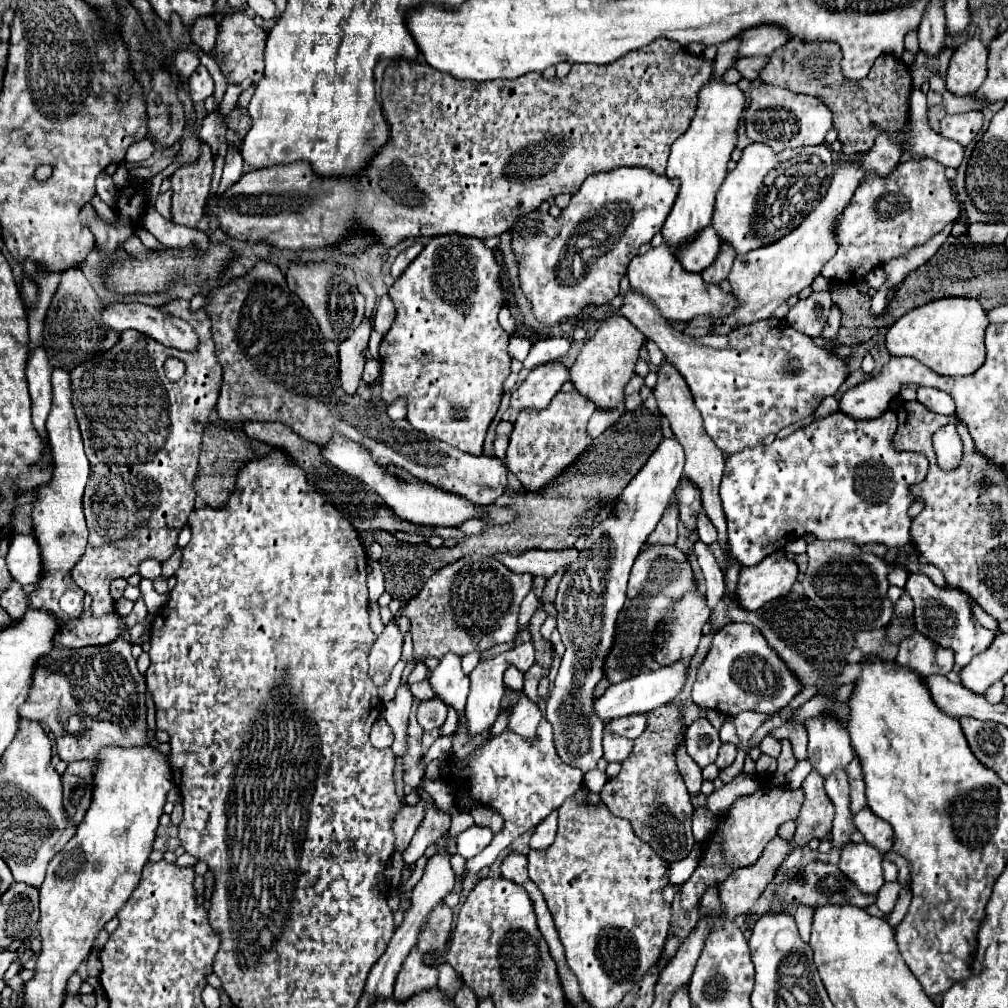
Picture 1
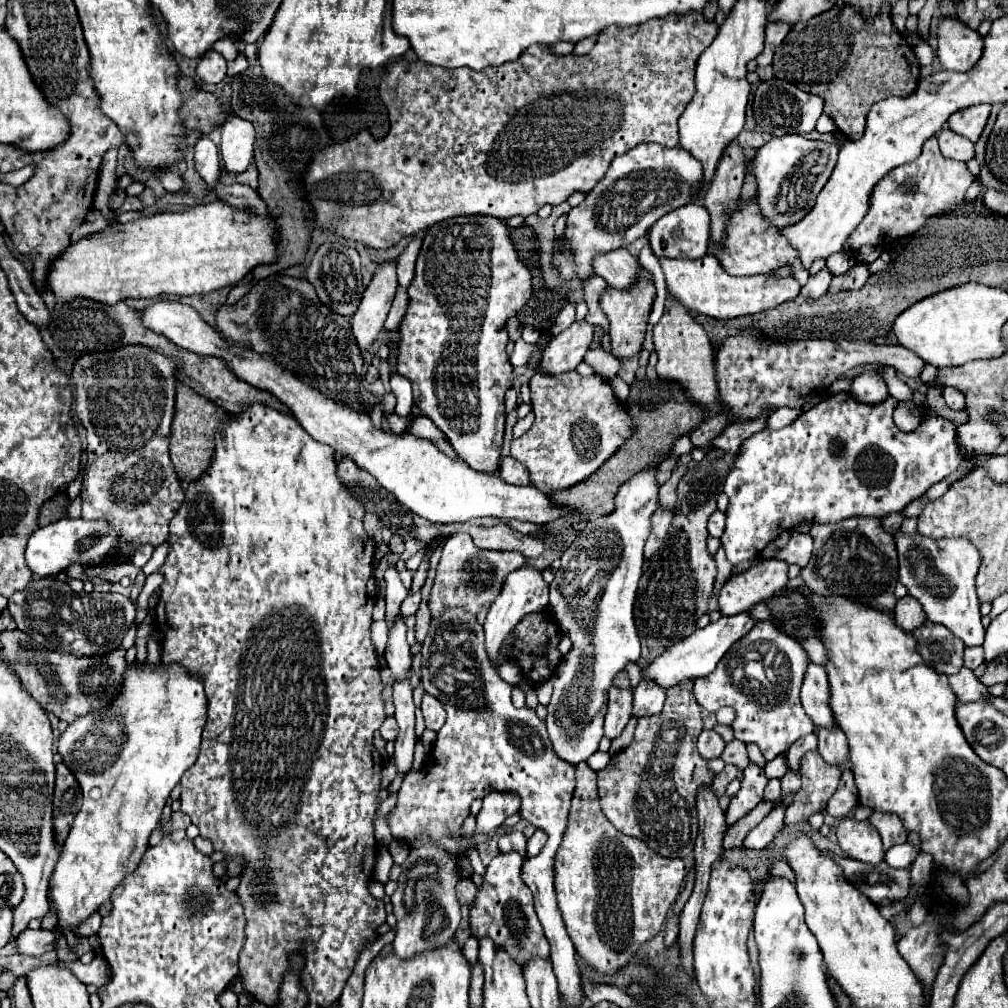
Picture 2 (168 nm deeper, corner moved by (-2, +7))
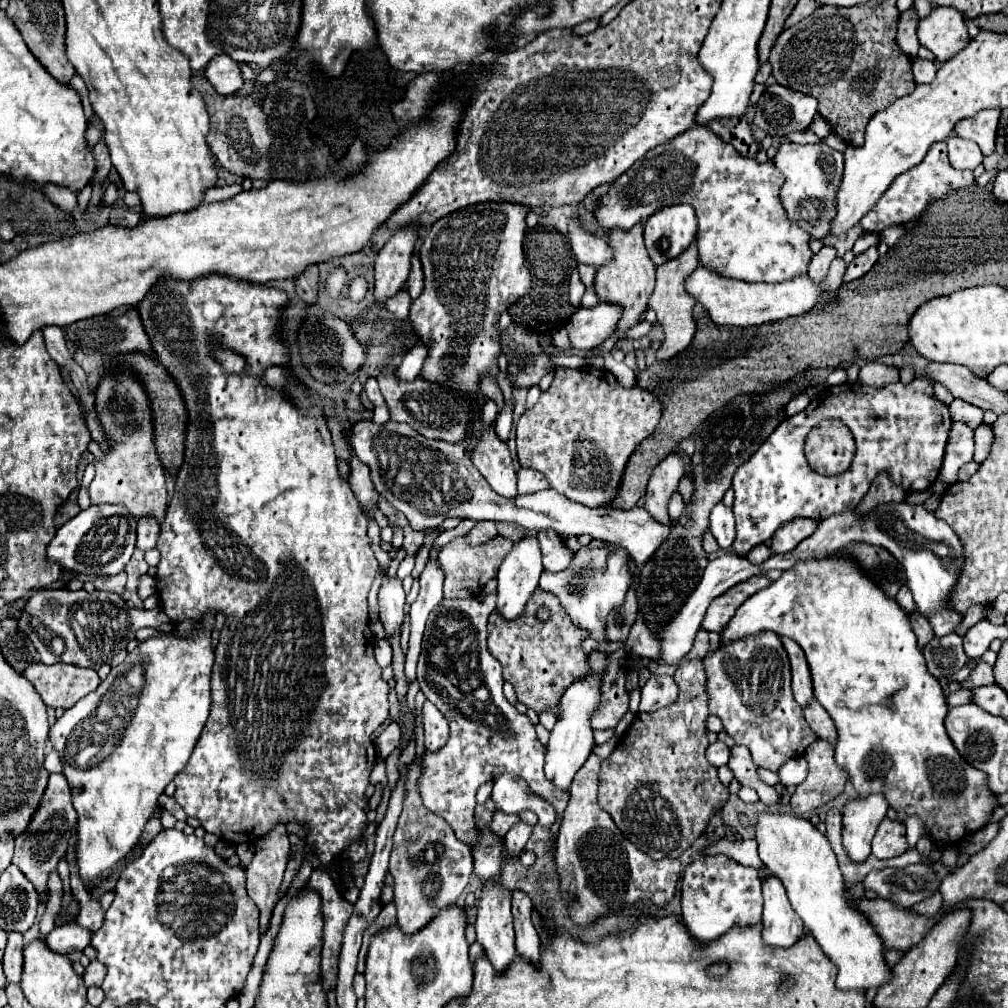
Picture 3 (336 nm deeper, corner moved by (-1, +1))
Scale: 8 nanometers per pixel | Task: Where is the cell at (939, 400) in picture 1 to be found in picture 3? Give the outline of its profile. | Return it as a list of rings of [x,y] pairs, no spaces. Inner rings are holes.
[[[955,399],[949,405],[949,411],[951,411],[953,421],[961,421],[961,423],[969,425],[971,429],[977,429],[983,423],[983,411],[977,409],[977,407],[973,407],[973,405],[967,405],[965,401]]]

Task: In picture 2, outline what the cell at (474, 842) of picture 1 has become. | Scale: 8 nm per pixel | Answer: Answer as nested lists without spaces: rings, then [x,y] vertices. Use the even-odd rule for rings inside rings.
[[[490,793],[484,797],[484,805],[476,817],[476,833],[494,833],[510,815],[520,807],[520,801],[512,793]]]

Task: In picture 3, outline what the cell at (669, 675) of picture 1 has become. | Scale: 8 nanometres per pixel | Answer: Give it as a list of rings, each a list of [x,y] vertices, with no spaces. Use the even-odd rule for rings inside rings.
[[[835,553],[799,561],[795,569],[783,571],[771,587],[761,589],[737,609],[731,623],[721,633],[721,645],[761,631],[787,635],[805,651],[815,699],[827,709],[837,727],[835,761],[843,765],[859,797],[883,793],[895,811],[919,815],[935,841],[959,843],[963,837],[985,827],[997,805],[995,795],[987,787],[987,775],[963,761],[947,737],[943,725],[947,715],[943,687],[925,667],[925,657],[917,647],[907,611],[903,611],[893,597],[887,597],[883,589],[871,585],[871,581],[859,573],[859,565],[839,561]],[[947,789],[959,793],[947,795]]]

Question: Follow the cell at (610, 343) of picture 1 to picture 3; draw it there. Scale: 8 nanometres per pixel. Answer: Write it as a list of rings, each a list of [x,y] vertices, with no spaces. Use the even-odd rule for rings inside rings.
[[[643,225],[631,229],[609,229],[609,243],[613,249],[611,265],[601,265],[595,273],[595,291],[601,301],[623,305],[623,317],[617,329],[625,331],[639,323],[641,313],[647,309],[647,299],[655,289],[655,263],[651,261],[643,243]]]

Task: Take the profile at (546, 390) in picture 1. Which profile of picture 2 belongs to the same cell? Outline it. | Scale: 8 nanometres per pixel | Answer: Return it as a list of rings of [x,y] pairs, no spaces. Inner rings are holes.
[[[574,321],[560,335],[552,337],[542,351],[538,373],[542,375],[562,375],[574,371],[588,351],[594,335],[594,325],[586,321]]]

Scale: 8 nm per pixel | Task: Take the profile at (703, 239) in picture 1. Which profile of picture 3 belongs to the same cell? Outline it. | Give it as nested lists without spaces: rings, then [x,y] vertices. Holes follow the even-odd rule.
[[[687,203],[659,209],[645,221],[645,245],[655,265],[679,257],[697,235],[697,215]]]

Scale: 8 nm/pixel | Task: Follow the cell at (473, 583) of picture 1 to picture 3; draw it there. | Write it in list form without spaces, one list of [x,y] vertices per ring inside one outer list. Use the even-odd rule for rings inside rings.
[[[503,535],[495,537],[495,541],[487,541],[487,545],[467,545],[463,537],[449,541],[439,551],[439,563],[445,571],[445,597],[477,597],[483,591],[485,583],[497,573],[503,557],[511,551],[511,545],[513,543]]]

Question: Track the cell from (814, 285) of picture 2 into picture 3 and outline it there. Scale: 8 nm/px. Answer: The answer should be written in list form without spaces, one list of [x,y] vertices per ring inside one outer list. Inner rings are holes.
[[[825,245],[819,253],[815,253],[811,257],[811,261],[809,261],[809,275],[811,275],[811,279],[821,281],[827,275],[827,271],[829,271],[831,259],[835,259],[835,249],[829,247],[829,245]]]

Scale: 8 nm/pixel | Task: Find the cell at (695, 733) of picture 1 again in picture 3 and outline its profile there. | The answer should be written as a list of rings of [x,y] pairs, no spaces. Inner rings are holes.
[[[721,741],[711,743],[711,745],[709,745],[709,749],[707,749],[707,759],[709,759],[709,763],[711,763],[711,765],[715,765],[715,767],[727,765],[729,755],[731,755],[731,749],[729,749],[725,743],[721,743]]]

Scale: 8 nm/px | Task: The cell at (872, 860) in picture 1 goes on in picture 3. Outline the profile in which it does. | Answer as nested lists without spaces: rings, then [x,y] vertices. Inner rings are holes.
[[[881,793],[849,799],[843,807],[843,847],[853,861],[871,855],[871,839],[887,815],[887,799]]]

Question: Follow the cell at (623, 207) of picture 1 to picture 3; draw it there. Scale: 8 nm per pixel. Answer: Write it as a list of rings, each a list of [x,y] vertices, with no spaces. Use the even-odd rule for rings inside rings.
[[[687,129],[679,137],[665,145],[657,145],[645,153],[641,161],[637,161],[627,173],[623,173],[611,191],[603,195],[599,209],[595,211],[595,219],[601,229],[631,229],[637,223],[643,223],[649,215],[659,211],[661,207],[673,203],[687,203],[697,211],[698,232],[696,243],[699,261],[703,267],[743,281],[767,281],[767,283],[781,283],[795,275],[807,273],[807,265],[813,257],[809,249],[809,235],[795,225],[781,201],[779,189],[783,187],[783,173],[775,169],[775,165],[759,163],[757,159],[743,157],[733,149],[733,145],[725,145],[719,141],[711,129]]]

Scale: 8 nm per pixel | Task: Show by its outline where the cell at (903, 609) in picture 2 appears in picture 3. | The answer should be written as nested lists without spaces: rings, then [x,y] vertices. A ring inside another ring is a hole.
[[[913,613],[913,615],[911,615],[911,625],[913,625],[915,635],[917,635],[917,644],[923,649],[923,647],[935,637],[935,633],[933,633],[929,621],[927,621],[921,613]]]

